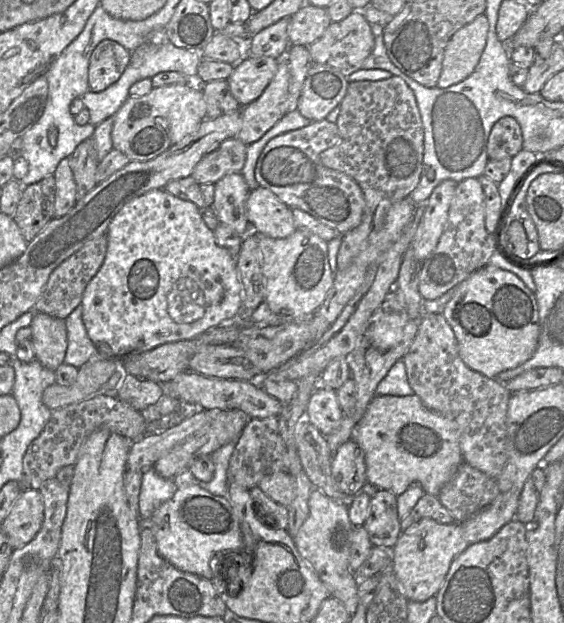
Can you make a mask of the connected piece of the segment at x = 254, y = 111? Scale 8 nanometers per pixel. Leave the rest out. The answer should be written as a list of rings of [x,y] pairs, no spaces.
[[[278,60],[275,76],[263,93],[241,108],[242,125],[236,135],[246,145],[259,140],[284,115],[288,98],[289,67]]]

